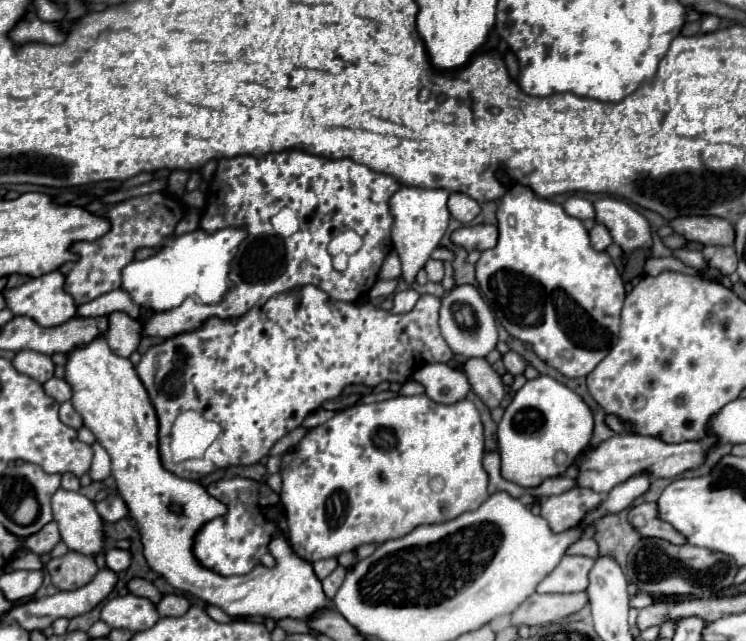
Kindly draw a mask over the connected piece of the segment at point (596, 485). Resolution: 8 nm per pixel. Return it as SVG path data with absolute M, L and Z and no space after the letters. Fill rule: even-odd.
M620 434L620 438L612 436L600 442L596 448L590 448L582 454L578 464L576 486L592 488L600 494L608 494L616 484L632 478L632 474L640 474L640 470L648 470L654 478L674 478L690 468L700 466L710 448L712 448L712 438L702 438L698 442L664 444L660 442L660 438L648 438L640 434Z

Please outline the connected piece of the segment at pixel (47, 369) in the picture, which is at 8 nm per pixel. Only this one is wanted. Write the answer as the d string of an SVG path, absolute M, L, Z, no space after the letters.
M22 350L22 352L18 352L12 358L12 366L20 374L26 374L26 376L34 378L40 384L44 384L46 380L50 380L54 376L54 364L52 364L50 356L34 352L34 350Z

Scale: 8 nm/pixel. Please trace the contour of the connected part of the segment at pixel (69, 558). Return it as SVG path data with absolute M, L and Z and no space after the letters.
M68 552L60 558L52 558L46 564L46 568L52 578L52 584L58 590L66 590L66 592L86 586L98 572L94 558L80 552Z

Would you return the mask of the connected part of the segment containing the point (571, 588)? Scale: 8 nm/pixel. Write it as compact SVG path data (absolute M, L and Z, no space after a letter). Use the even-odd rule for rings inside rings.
M564 556L562 562L538 584L540 594L572 594L588 588L588 570L594 558Z

